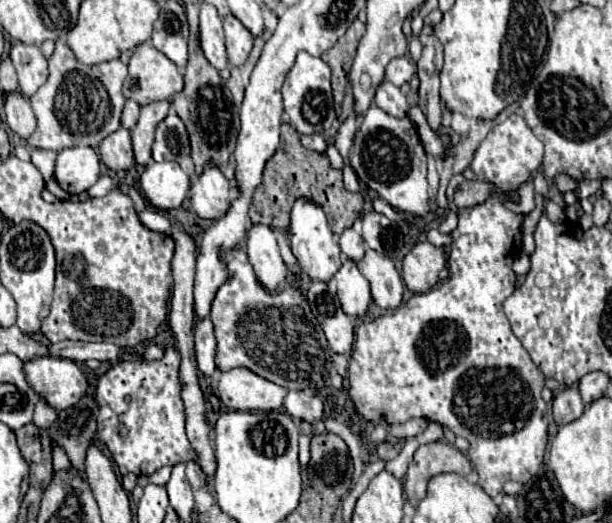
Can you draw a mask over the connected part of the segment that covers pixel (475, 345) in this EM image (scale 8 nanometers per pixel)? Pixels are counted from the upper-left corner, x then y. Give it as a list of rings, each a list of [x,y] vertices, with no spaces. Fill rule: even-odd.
[[[510,115],[506,121],[498,123],[488,135],[486,139],[480,143],[480,147],[476,149],[474,153],[474,159],[470,163],[470,169],[472,173],[476,175],[478,181],[486,181],[490,185],[494,185],[494,193],[484,201],[484,203],[478,203],[478,205],[472,205],[472,207],[464,207],[464,209],[458,209],[458,227],[450,233],[452,237],[452,253],[448,257],[448,271],[450,271],[450,277],[438,285],[436,289],[430,289],[428,293],[418,293],[418,295],[412,295],[406,303],[402,303],[402,307],[398,307],[394,313],[390,315],[384,315],[384,317],[378,317],[374,321],[368,321],[368,323],[360,323],[356,327],[356,341],[354,341],[354,351],[352,351],[352,359],[350,359],[350,399],[354,401],[358,413],[376,423],[380,417],[386,417],[386,421],[392,425],[392,423],[404,423],[408,421],[410,417],[424,417],[424,419],[430,419],[430,421],[436,421],[440,425],[446,425],[454,435],[462,435],[468,439],[470,443],[470,449],[468,449],[468,459],[472,461],[474,469],[478,471],[480,475],[480,481],[478,485],[490,495],[490,497],[496,497],[498,493],[502,493],[502,485],[512,479],[512,481],[518,481],[518,483],[526,483],[528,479],[532,479],[540,465],[542,465],[542,459],[544,459],[544,449],[546,449],[546,443],[548,443],[548,433],[546,433],[546,419],[544,419],[544,411],[546,411],[546,403],[542,401],[542,387],[544,387],[544,375],[542,371],[532,363],[528,351],[522,347],[522,343],[514,337],[512,329],[510,329],[510,323],[502,311],[502,303],[506,297],[512,295],[514,287],[516,287],[516,275],[512,271],[512,261],[514,257],[522,251],[522,221],[524,221],[524,213],[514,213],[506,207],[506,201],[514,201],[514,195],[518,191],[518,187],[532,175],[532,171],[540,169],[542,165],[542,141],[532,133],[532,129],[528,129],[524,117],[520,115]]]

